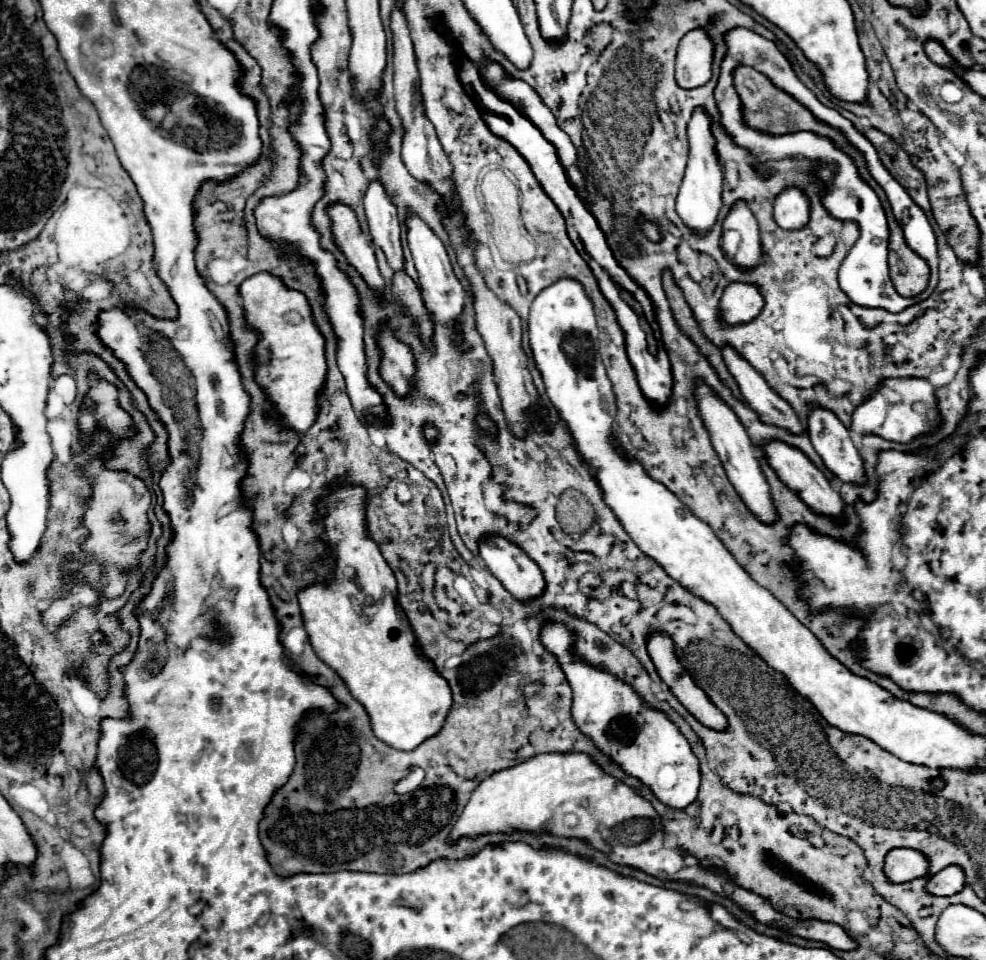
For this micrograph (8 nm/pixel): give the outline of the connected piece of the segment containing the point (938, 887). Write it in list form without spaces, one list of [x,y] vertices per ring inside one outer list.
[[[951,864],[947,868],[943,868],[941,872],[937,872],[929,884],[927,884],[927,892],[935,894],[935,896],[953,896],[957,892],[961,892],[965,886],[965,872],[961,866]]]

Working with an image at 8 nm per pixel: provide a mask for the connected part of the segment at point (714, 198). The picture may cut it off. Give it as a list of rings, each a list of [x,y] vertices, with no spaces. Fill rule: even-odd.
[[[699,108],[695,110],[687,132],[689,132],[689,146],[691,146],[691,154],[689,154],[689,162],[687,162],[687,170],[685,170],[685,178],[677,196],[677,214],[683,220],[683,224],[687,228],[691,228],[695,234],[703,236],[709,230],[713,230],[719,210],[721,210],[721,190],[723,190],[723,172],[719,170],[719,158],[715,154],[715,140],[711,138],[711,118],[707,118],[707,114]]]

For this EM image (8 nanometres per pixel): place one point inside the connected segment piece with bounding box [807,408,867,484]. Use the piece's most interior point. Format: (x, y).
(831, 439)

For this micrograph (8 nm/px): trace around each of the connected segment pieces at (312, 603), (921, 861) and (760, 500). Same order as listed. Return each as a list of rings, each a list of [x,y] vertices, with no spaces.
[[[335,478],[327,486],[327,492],[315,500],[315,508],[315,522],[321,526],[319,538],[333,554],[335,568],[329,578],[313,582],[297,592],[309,642],[317,656],[343,678],[351,696],[365,708],[373,734],[397,750],[413,750],[419,746],[419,742],[437,734],[439,726],[443,726],[443,718],[451,708],[449,684],[445,678],[439,678],[429,660],[417,654],[409,620],[397,606],[397,582],[393,570],[381,556],[377,542],[367,530],[367,490],[361,484],[349,484],[343,478]]]
[[[895,848],[885,858],[885,874],[891,882],[911,882],[929,872],[929,862],[923,852],[913,848]]]
[[[699,386],[699,414],[703,414],[703,422],[709,430],[713,448],[719,454],[719,458],[723,462],[723,468],[729,476],[729,482],[735,486],[735,490],[741,496],[741,500],[745,502],[747,510],[759,522],[775,524],[779,520],[779,514],[777,514],[777,508],[773,506],[771,488],[769,488],[767,478],[761,470],[757,450],[755,450],[753,442],[749,440],[747,432],[743,430],[741,422],[735,418],[735,414],[731,414],[731,410],[727,410],[727,406],[723,406],[723,402],[719,402],[719,398],[715,398],[715,394],[711,394],[711,390],[703,390],[703,386]]]

